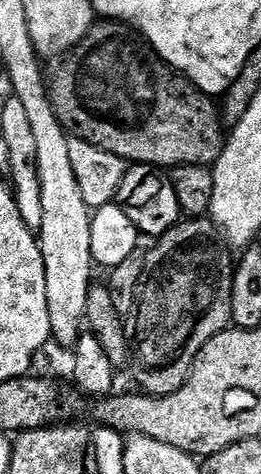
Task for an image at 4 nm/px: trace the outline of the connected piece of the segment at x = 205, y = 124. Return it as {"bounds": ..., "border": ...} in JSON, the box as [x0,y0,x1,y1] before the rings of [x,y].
{"bounds":[47,20,227,171],"border":[[[98,20],[76,50],[61,59],[53,77],[51,73],[47,81],[49,102],[70,138],[81,137],[111,155],[122,157],[127,163],[151,165],[162,171],[172,170],[174,165],[212,166],[219,159],[227,133],[218,102],[160,60],[149,42],[128,25]]]}

